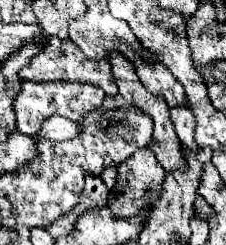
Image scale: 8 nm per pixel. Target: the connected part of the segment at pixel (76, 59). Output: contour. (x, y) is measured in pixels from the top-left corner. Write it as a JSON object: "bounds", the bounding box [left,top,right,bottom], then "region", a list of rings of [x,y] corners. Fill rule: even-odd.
{"bounds":[19,38,118,96],"region":[[[47,38],[47,46],[41,54],[37,54],[31,60],[31,66],[23,68],[19,72],[19,76],[23,80],[31,80],[31,82],[83,82],[83,84],[93,84],[105,90],[105,94],[115,96],[118,93],[118,87],[115,83],[111,71],[111,65],[106,59],[90,60],[85,58],[85,54],[79,50],[79,46],[75,46],[71,40],[59,40],[59,38]]]}

